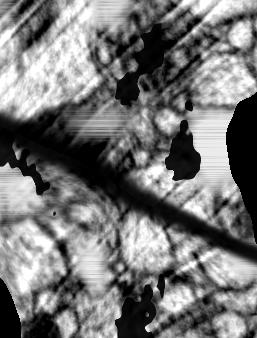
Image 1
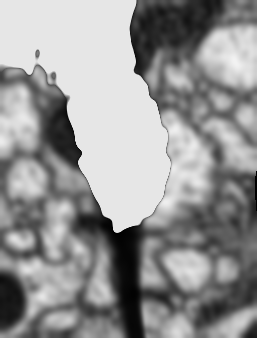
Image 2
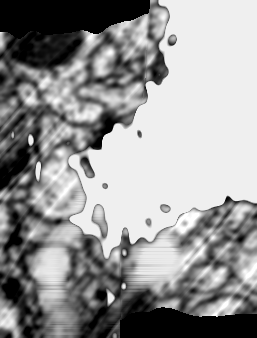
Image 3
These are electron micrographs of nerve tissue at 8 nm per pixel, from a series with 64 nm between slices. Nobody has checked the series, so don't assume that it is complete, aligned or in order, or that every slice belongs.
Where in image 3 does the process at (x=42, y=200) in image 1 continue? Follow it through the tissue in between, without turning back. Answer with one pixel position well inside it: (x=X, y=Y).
(x=135, y=98)

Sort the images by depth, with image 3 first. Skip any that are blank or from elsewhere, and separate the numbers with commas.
3, 2, 1

